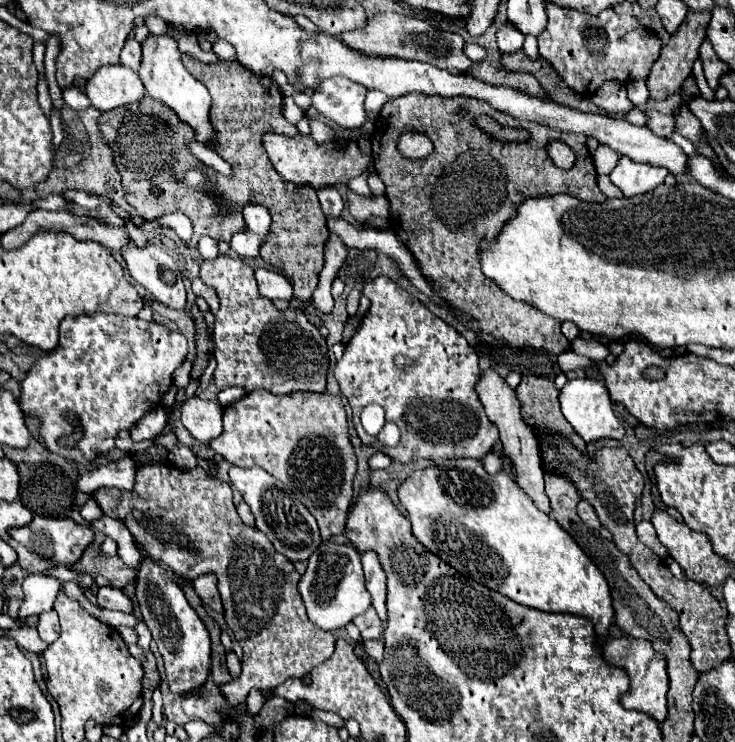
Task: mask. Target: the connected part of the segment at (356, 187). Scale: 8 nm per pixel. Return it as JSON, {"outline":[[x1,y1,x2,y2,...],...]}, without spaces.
{"outline":[[370,166,364,174,360,174,360,176,356,176,356,178,352,178,350,182,348,182,348,188,352,190,352,192,356,192,356,194,360,194,360,196,368,196,368,198,372,198,372,192,370,192,370,186,366,184,366,178,370,176,374,172,374,168]]}

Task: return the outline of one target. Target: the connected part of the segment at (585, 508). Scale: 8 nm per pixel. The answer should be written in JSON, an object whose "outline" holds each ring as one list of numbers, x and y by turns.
{"outline":[[582,500,582,502,578,504,578,514,580,514,582,522,584,522,584,524,588,524,590,528,600,528,600,522,598,522,598,516,596,516,596,512,594,512,592,504,588,504,586,500]]}

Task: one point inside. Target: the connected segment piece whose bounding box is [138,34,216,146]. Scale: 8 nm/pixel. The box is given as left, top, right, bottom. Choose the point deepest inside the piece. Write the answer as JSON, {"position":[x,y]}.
{"position":[165,78]}

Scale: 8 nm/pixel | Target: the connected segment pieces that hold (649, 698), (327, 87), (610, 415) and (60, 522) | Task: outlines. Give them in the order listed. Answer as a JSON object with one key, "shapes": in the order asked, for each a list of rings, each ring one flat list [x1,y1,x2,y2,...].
{"shapes":[[[614,638,614,640,610,640,604,646,602,656,604,656,606,664,620,666,630,676,630,688,624,696,620,696,620,704,626,710,638,710,638,712,644,712,644,714,652,716,654,720,662,722,666,718,666,712,668,712,666,710,668,672,666,672,664,656,656,654,652,650,652,644,648,644,646,640,636,640,636,638]],[[336,76,320,82,320,88,312,92,312,106,336,122,344,130,356,130,364,126,366,112,364,112,364,98,366,98,366,88]],[[590,378,570,380,560,390,560,406,562,406,564,418,570,422,570,426,576,430,576,434,584,442,596,442,596,440,602,440,602,438,622,440,626,436,624,426,620,426,620,420,614,414,610,394,608,394,606,386,602,382,598,382,598,380,590,380]],[[34,516,34,520,24,528,12,528,10,536,24,544,28,550,44,556,46,560,74,566,90,542,94,542,94,530,84,524,76,524,72,518,48,518,48,516]]]}

